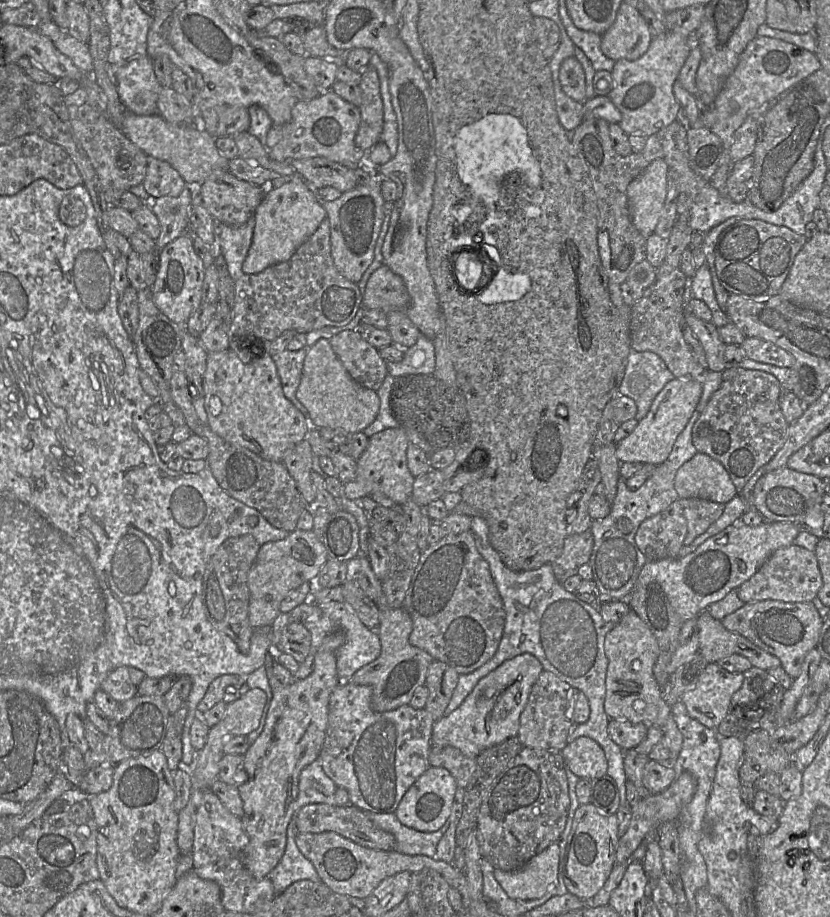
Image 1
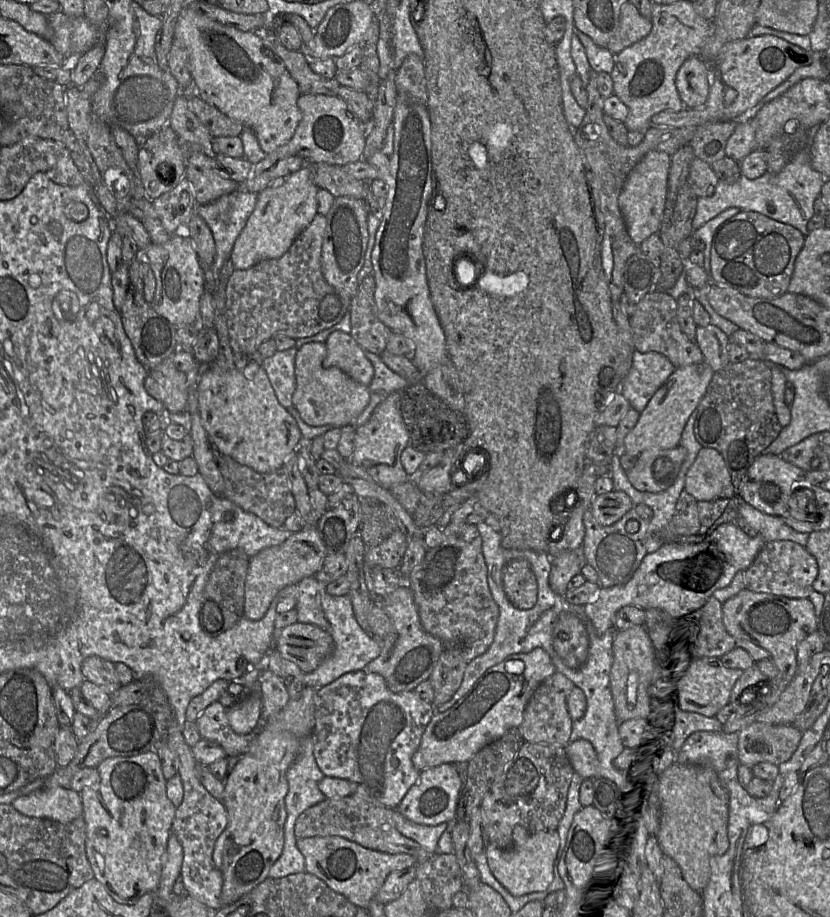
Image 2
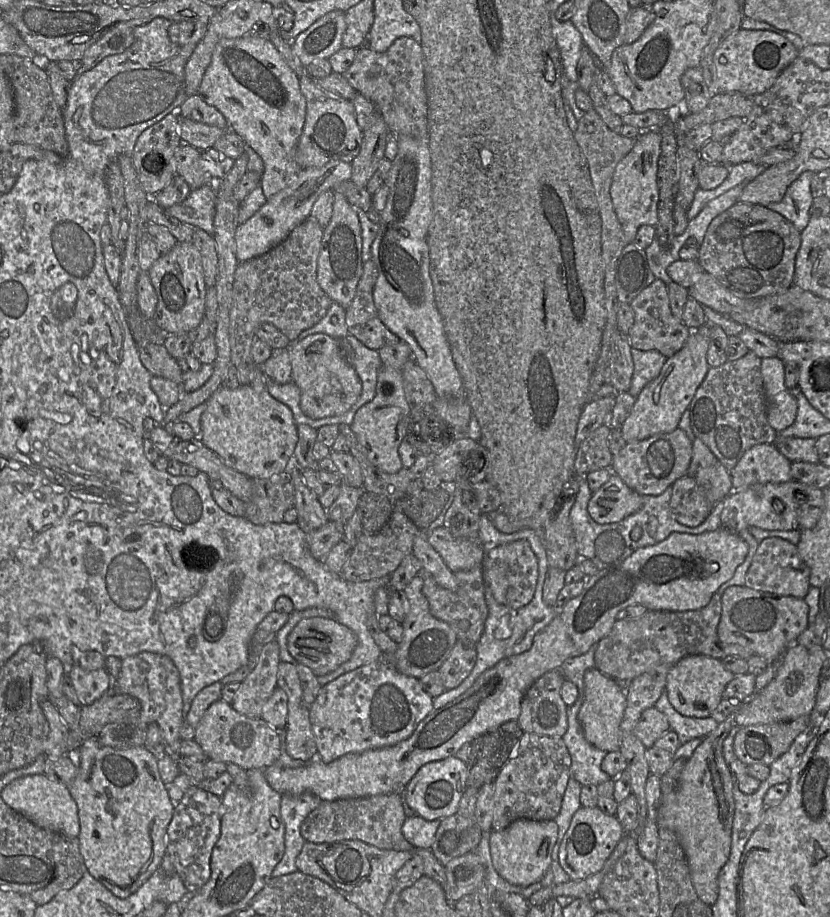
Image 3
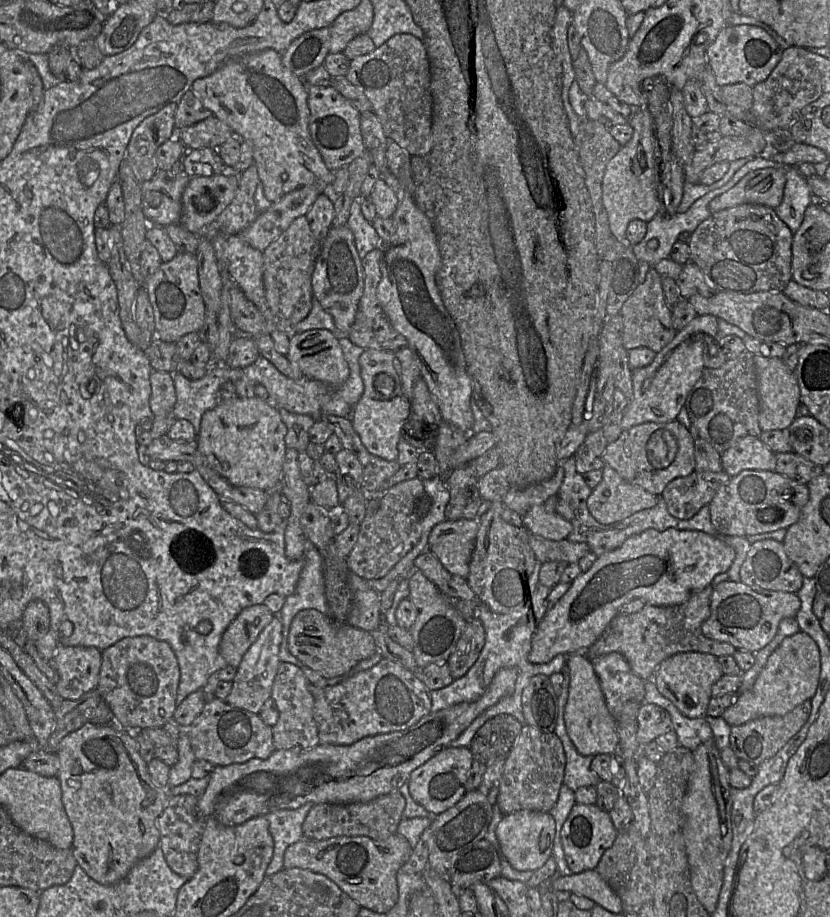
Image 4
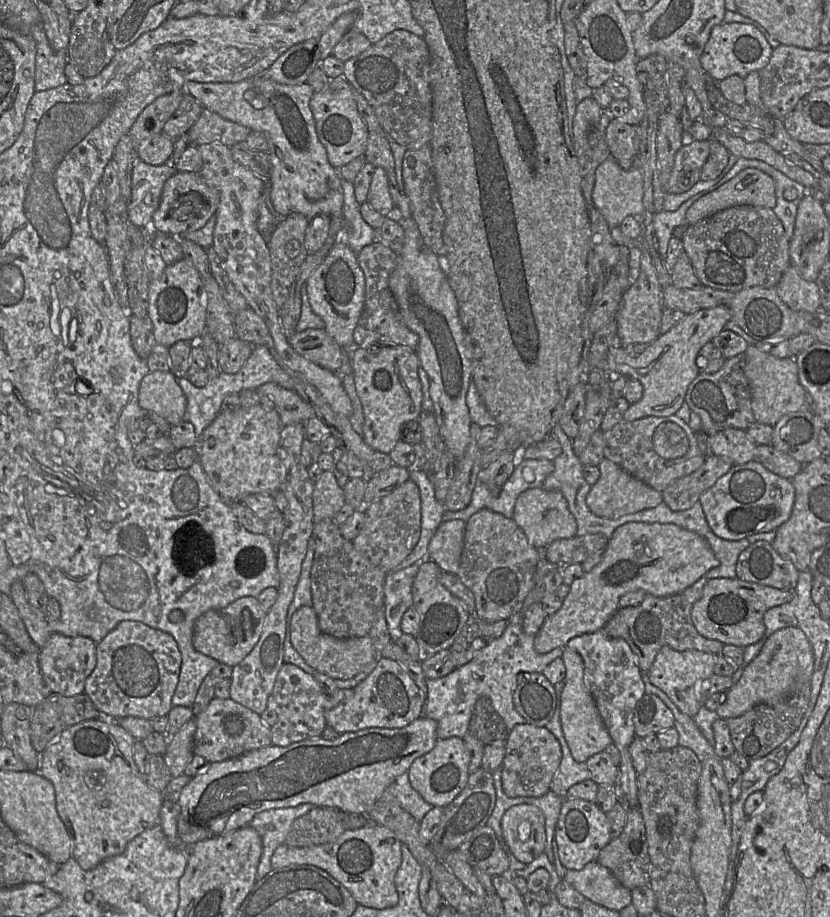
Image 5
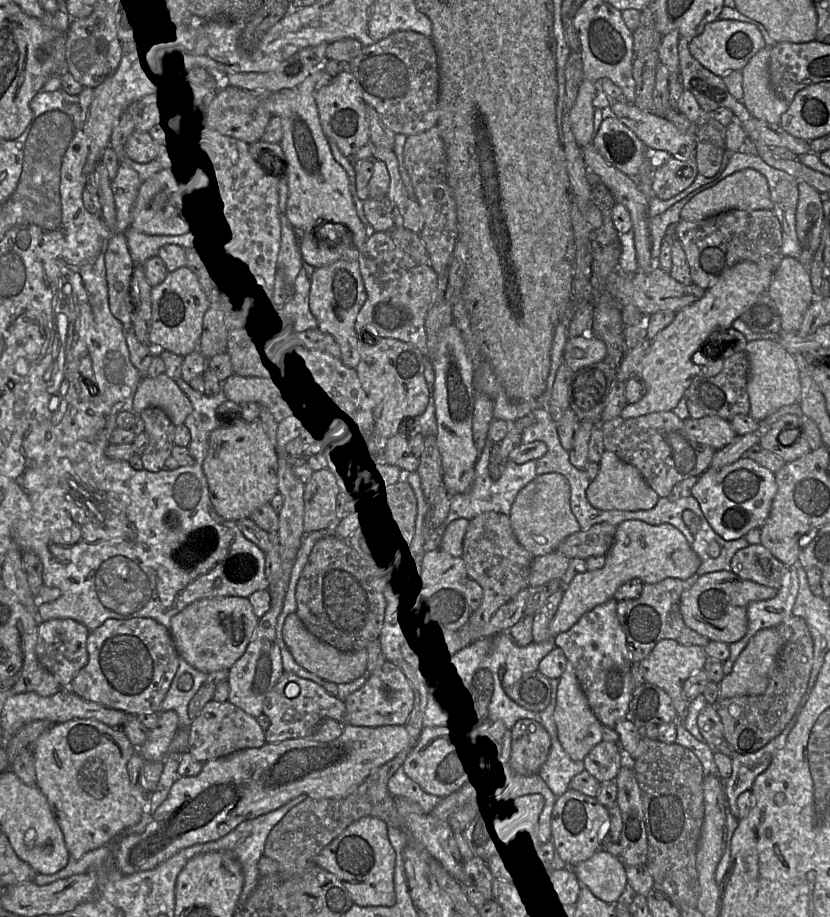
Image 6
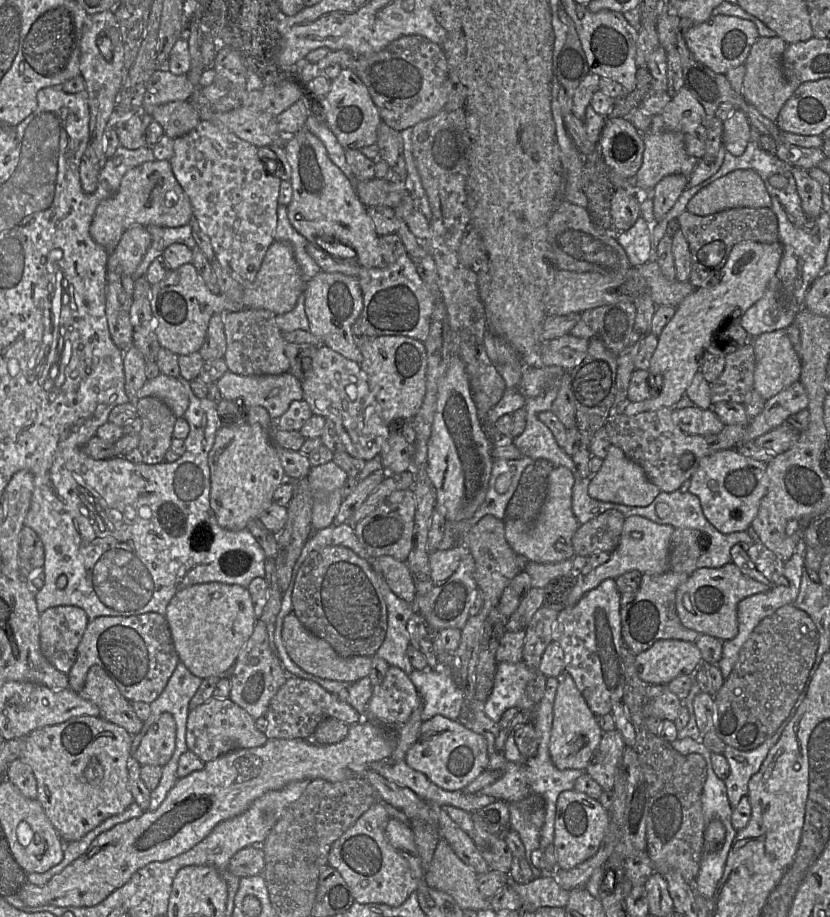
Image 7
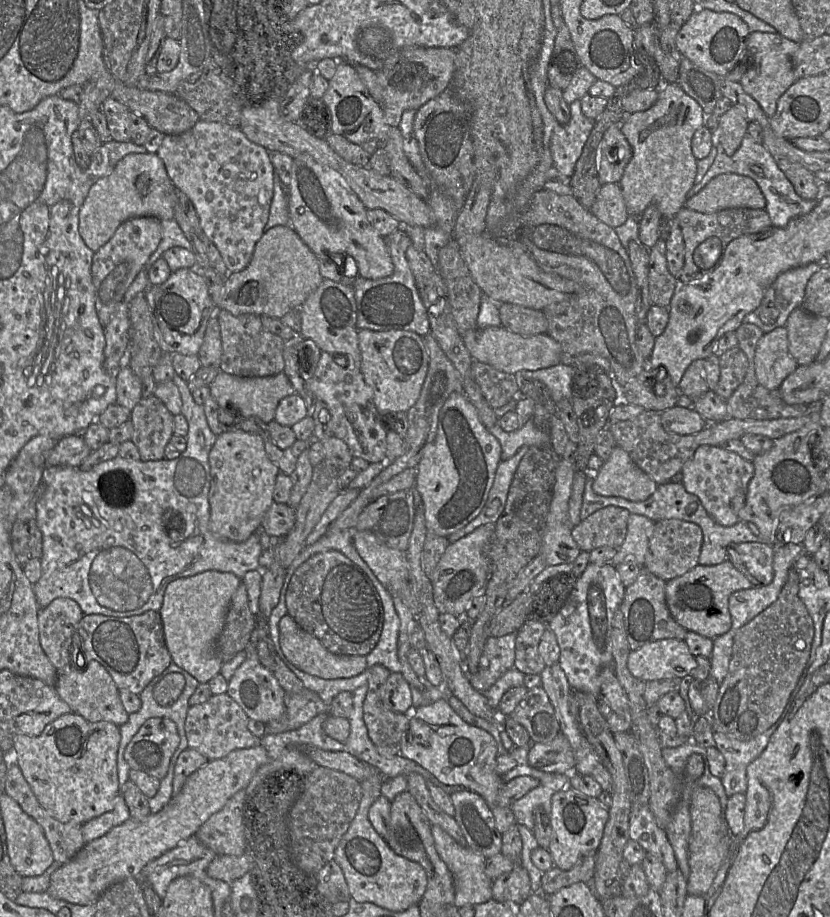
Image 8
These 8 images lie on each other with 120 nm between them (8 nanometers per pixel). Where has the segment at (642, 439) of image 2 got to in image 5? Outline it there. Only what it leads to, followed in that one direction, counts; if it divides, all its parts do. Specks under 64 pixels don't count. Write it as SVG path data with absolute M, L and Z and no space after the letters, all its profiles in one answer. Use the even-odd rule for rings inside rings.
M725 306L702 309L686 314L678 324L660 335L638 355L633 355L630 348L614 345L607 354L607 372L637 380L643 387L642 398L629 406L623 420L634 421L647 416L674 415L684 403L689 384L700 373L696 363L700 349L712 341L730 320L731 312Z

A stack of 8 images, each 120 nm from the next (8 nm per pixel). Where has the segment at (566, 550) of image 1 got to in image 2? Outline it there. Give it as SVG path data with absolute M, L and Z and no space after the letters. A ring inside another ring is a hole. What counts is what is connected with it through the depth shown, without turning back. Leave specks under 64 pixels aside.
M582 546L551 557L551 570L549 574L551 589L556 594L564 596L568 582L573 576L581 573L581 569L586 563Z

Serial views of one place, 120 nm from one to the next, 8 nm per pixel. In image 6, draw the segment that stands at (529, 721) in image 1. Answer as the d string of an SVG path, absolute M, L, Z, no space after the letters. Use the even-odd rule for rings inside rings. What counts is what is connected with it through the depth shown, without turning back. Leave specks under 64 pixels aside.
M536 670L509 687L507 695L521 707L538 714L551 701L550 680Z

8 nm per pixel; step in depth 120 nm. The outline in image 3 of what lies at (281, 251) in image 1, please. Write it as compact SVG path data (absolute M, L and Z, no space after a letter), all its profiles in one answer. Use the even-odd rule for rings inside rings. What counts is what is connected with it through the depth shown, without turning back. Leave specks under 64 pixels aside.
M330 161L322 167L302 169L296 179L278 192L246 222L239 224L235 232L235 253L239 262L245 262L266 254L283 242L290 232L309 218L319 196L351 181L352 165L343 161Z

